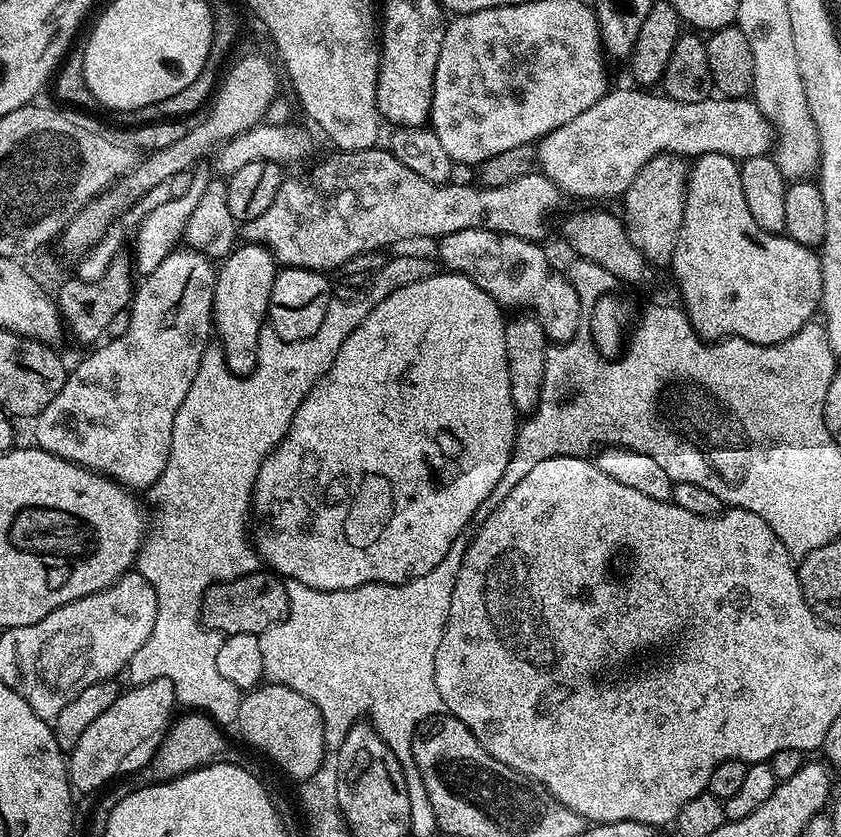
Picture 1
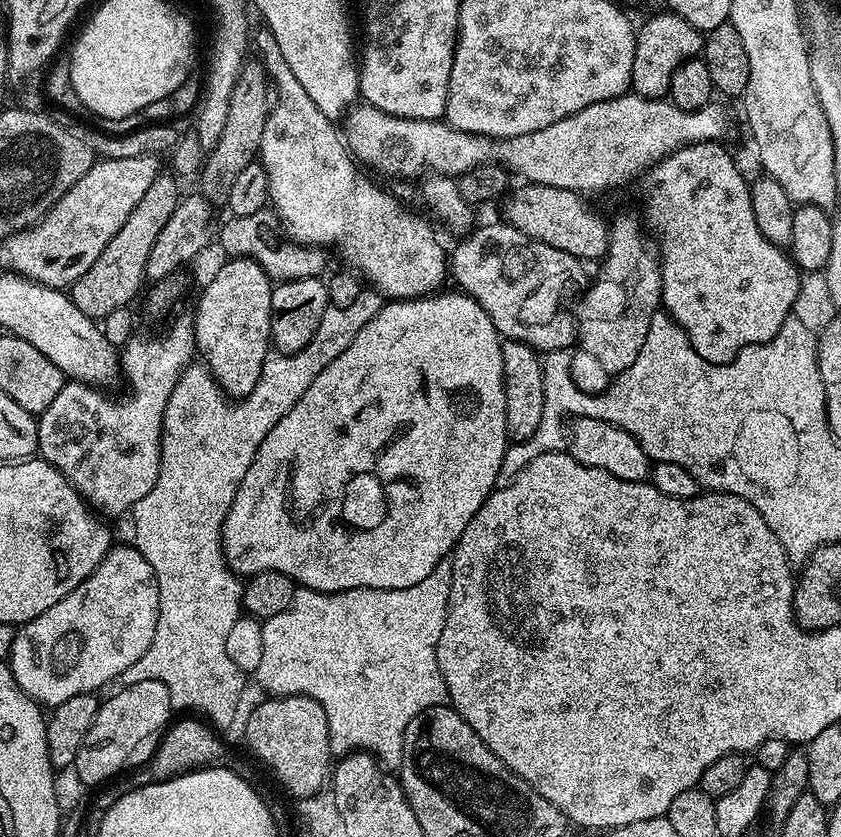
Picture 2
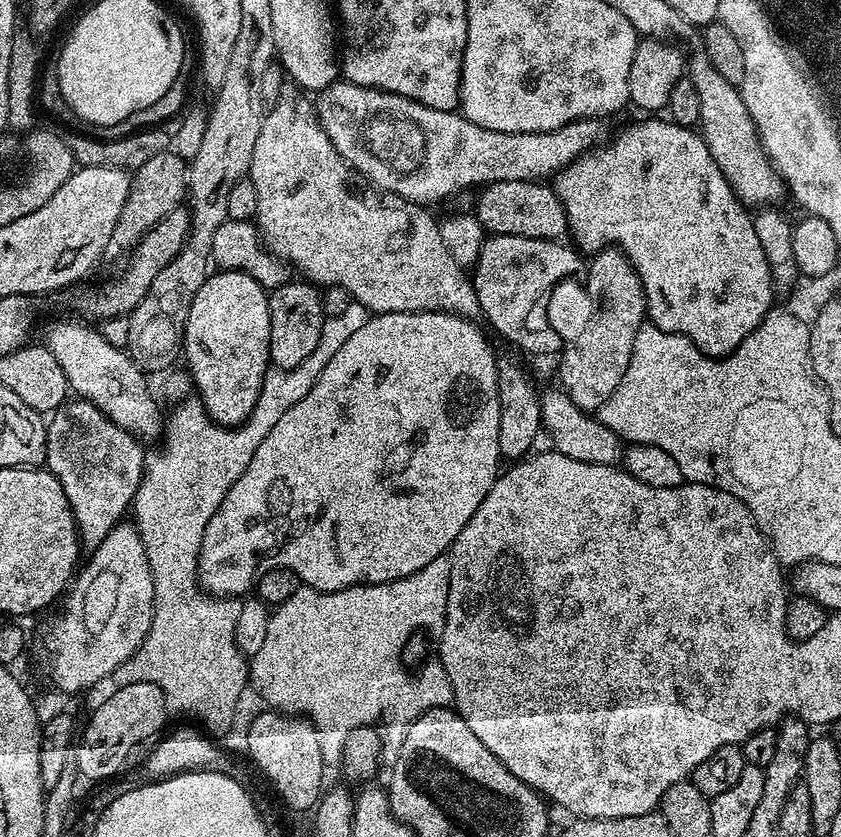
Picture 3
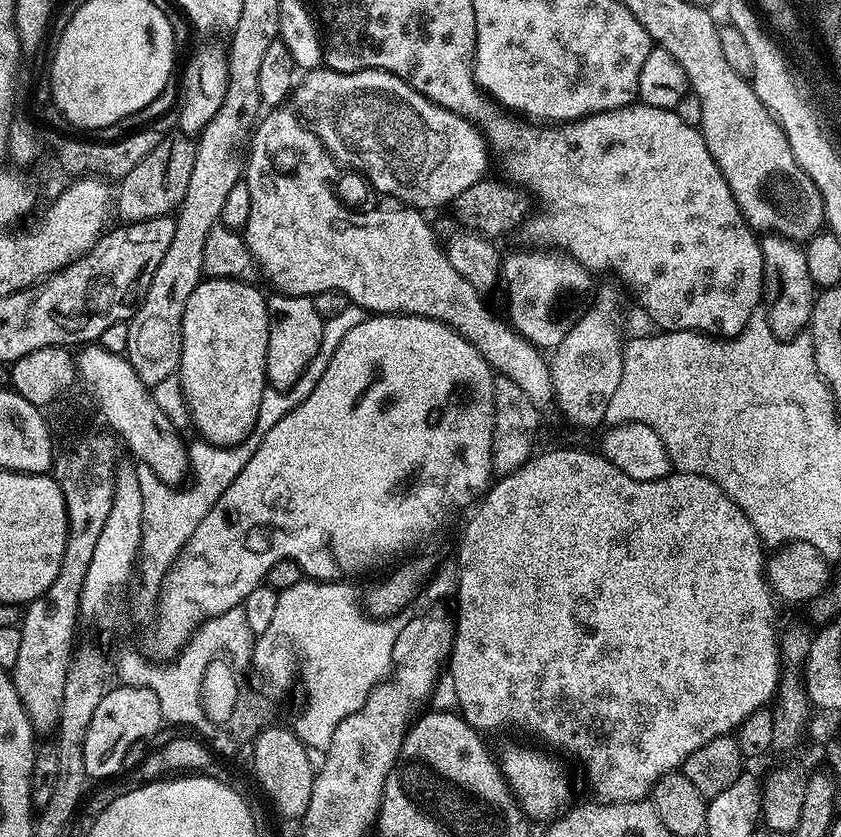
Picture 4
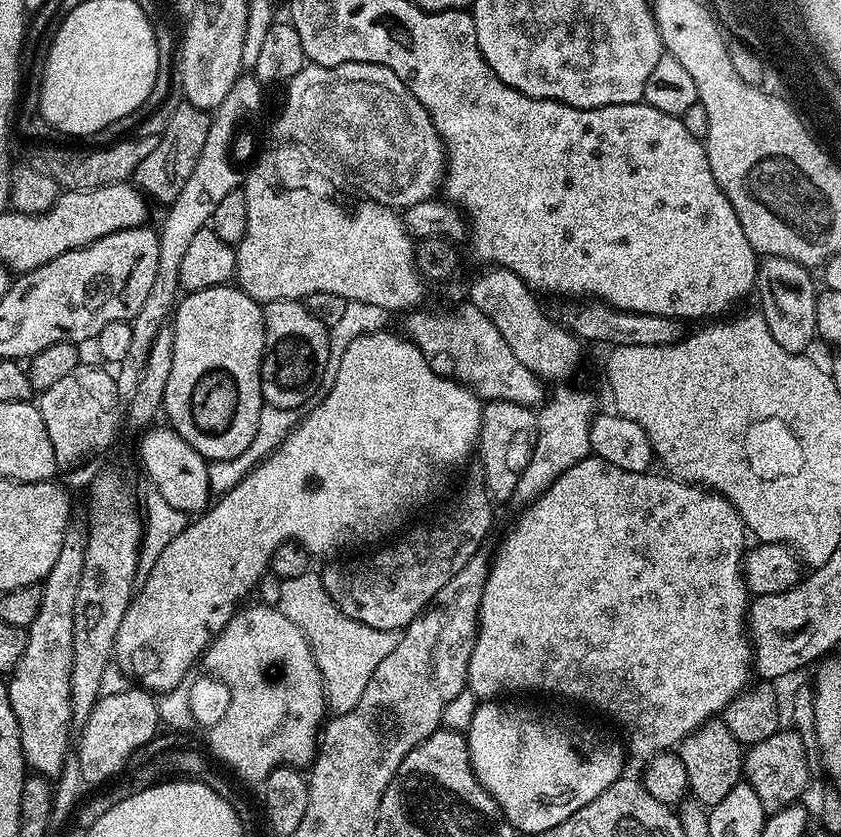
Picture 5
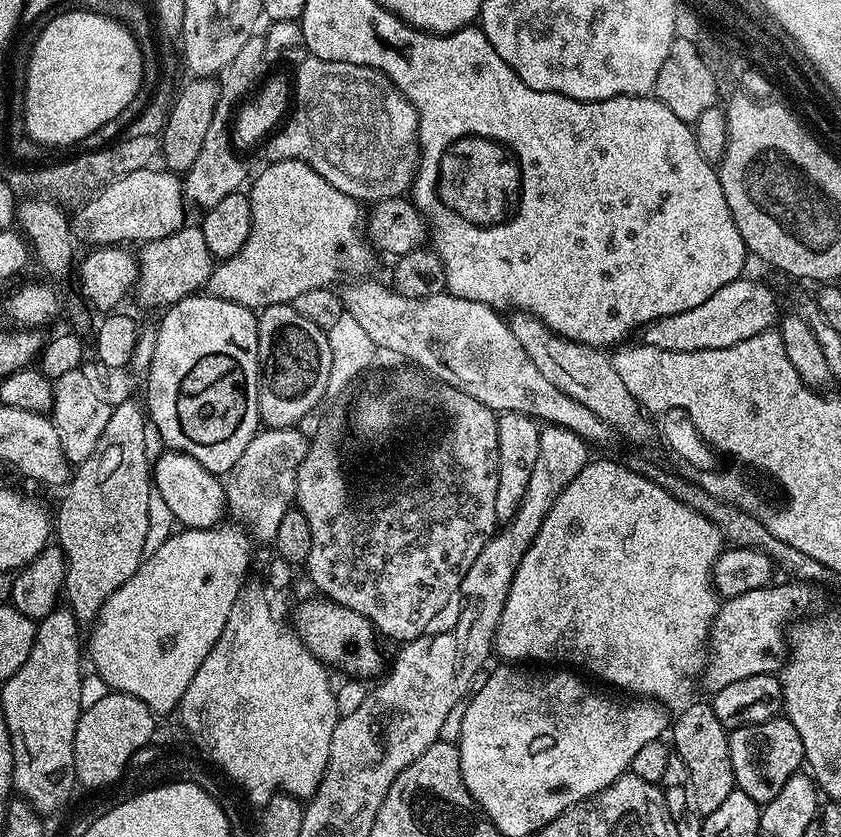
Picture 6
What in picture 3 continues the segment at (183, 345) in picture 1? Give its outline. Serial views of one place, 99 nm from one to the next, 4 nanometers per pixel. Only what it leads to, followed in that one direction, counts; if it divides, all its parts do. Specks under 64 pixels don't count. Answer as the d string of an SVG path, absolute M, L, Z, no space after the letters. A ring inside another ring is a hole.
M72 398L61 404L51 413L46 427L48 433L44 464L47 471L58 478L62 494L66 494L66 502L70 502L81 549L91 554L95 548L102 546L102 538L106 538L106 534L110 534L110 530L114 530L114 526L125 519L124 511L133 507L136 491L144 476L145 445L137 437L122 430L122 426L115 424L109 416L103 416L93 404L79 398Z

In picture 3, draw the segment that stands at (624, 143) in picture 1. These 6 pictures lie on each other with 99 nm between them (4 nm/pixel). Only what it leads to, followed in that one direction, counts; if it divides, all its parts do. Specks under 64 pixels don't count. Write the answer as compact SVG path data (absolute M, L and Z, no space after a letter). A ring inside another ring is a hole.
M337 79L335 84L323 89L315 97L316 118L322 130L334 142L345 164L356 168L372 184L393 192L393 197L421 206L433 206L439 200L455 197L457 192L473 186L493 184L499 180L535 180L555 177L568 164L584 152L591 152L605 139L604 123L600 118L575 120L562 126L557 132L499 132L486 130L470 122L459 111L443 112L421 104L419 100L407 100L397 92L384 92L381 88L367 88Z

